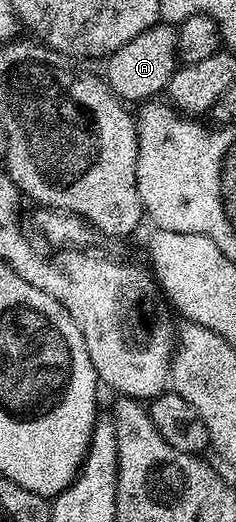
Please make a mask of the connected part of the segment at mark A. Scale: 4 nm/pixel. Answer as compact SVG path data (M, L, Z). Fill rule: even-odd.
M169 23L152 25L147 31L135 35L131 43L123 43L119 51L109 54L104 65L103 76L109 82L113 94L121 98L122 102L144 103L156 98L168 90L171 75L179 67L177 29Z

